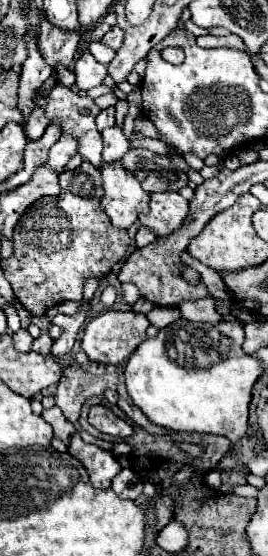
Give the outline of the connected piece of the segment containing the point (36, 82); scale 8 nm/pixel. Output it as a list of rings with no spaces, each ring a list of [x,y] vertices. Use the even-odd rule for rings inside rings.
[[[34,33],[28,35],[28,59],[22,65],[22,75],[20,75],[20,87],[18,87],[18,109],[24,115],[22,125],[28,123],[28,113],[34,109],[34,95],[42,87],[42,83],[52,75],[52,67],[46,65],[42,59],[38,45],[38,37]]]

